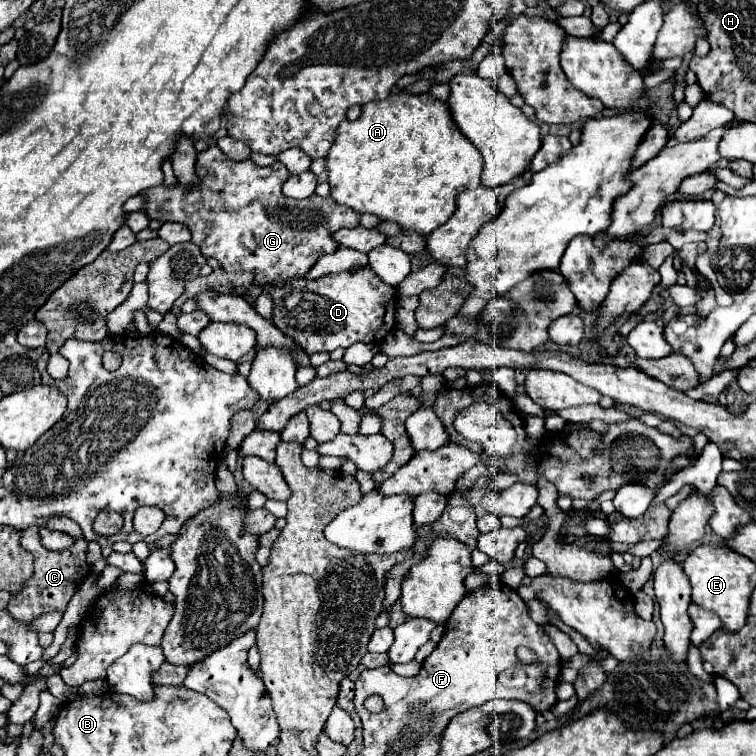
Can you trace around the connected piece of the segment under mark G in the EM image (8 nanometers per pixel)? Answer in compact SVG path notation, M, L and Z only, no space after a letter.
M215 144L207 150L199 152L196 160L197 174L201 184L195 188L177 186L155 186L141 194L147 200L145 212L151 220L163 222L183 222L191 228L193 244L197 244L203 256L213 256L227 272L255 272L255 284L267 282L287 282L291 276L303 276L311 270L319 256L333 254L339 244L333 240L333 234L341 228L355 228L359 226L359 212L351 208L343 208L335 204L331 196L321 198L317 194L309 196L307 200L291 200L283 196L281 186L289 178L287 168L281 162L273 162L271 166L257 166L251 160L235 162L227 158Z

